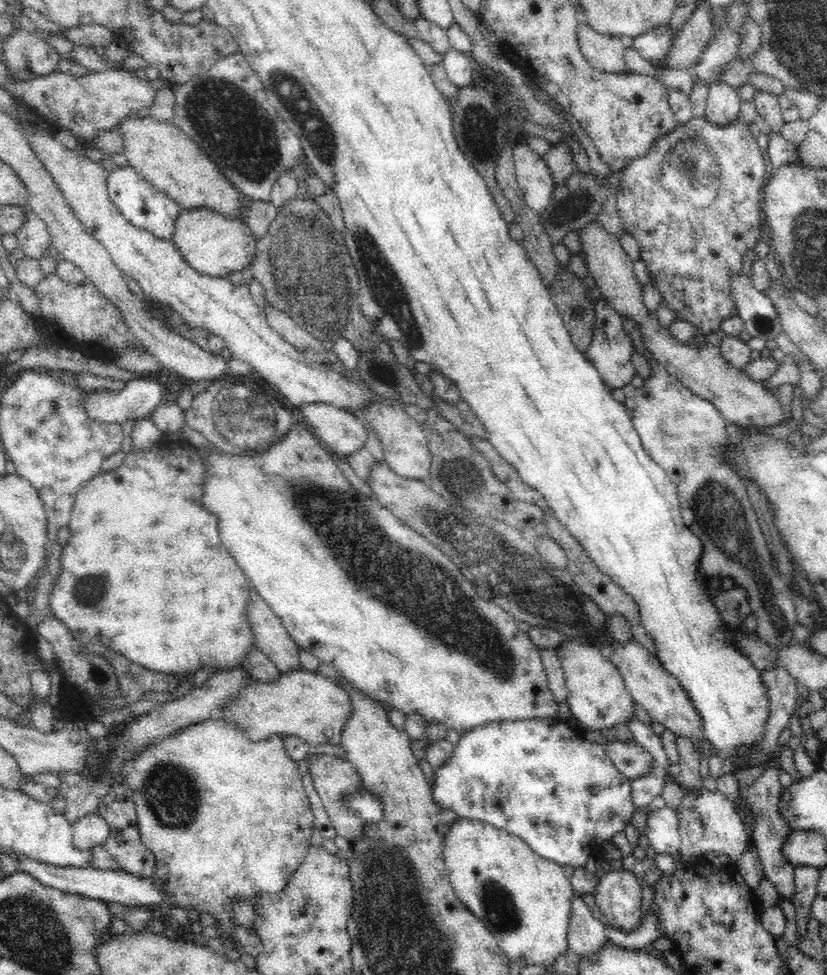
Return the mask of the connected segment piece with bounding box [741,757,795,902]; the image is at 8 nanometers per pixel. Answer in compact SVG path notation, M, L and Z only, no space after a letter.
M774 757L767 761L765 774L760 779L754 780L748 788L742 786L741 795L749 802L754 815L755 828L751 830L750 838L759 850L758 854L762 861L765 877L777 888L782 901L787 902L795 895L795 866L784 857L782 844L786 842L786 838L792 834L793 830L786 823L786 819L780 815L780 799L783 789L778 780L778 768L771 766L772 762L778 764L778 758Z

